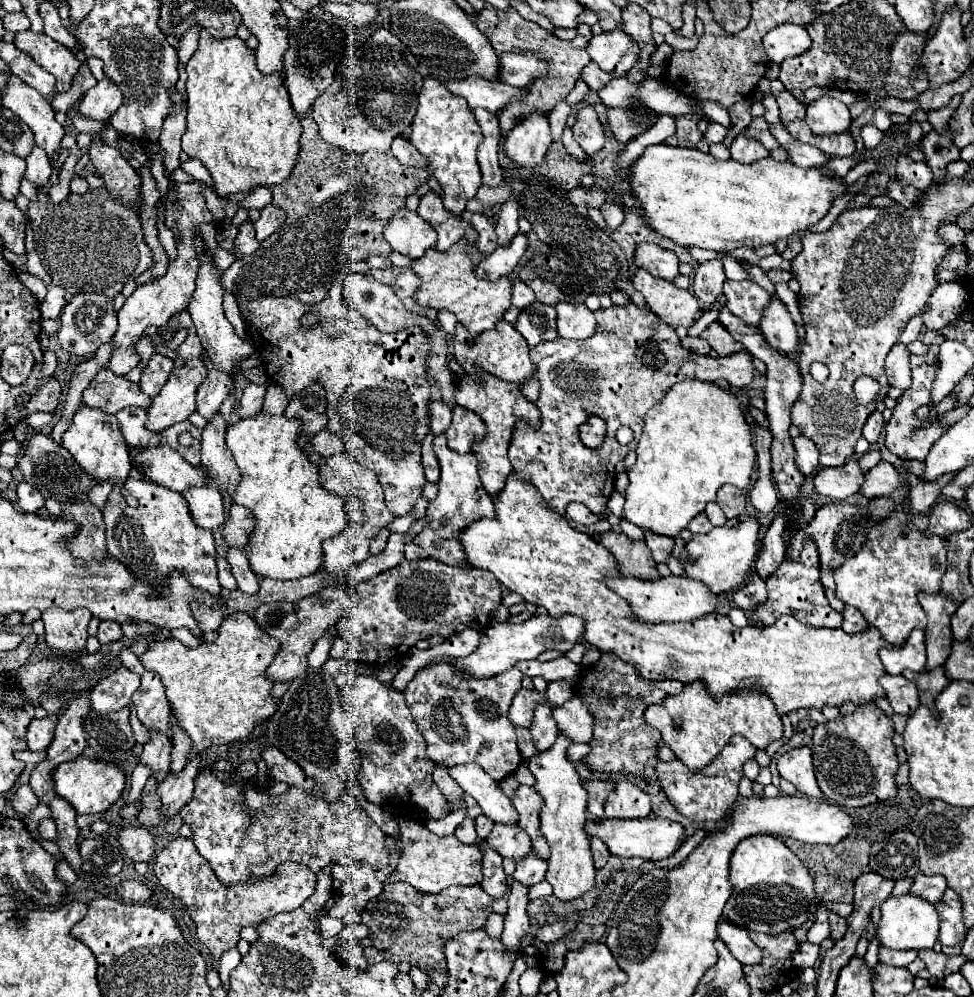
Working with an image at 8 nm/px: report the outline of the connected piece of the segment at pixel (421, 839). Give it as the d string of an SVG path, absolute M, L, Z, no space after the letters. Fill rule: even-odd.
M418 818L399 821L401 834L401 860L397 868L387 876L389 882L407 882L423 892L441 892L449 886L475 886L481 878L481 850L477 844L461 844L455 836L439 838L429 832Z

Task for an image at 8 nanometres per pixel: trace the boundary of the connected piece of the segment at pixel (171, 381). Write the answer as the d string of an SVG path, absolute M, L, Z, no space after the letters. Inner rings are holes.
M189 328L189 334L185 338L185 342L177 348L177 354L185 360L185 366L181 368L173 368L171 376L167 378L165 386L161 388L161 392L153 398L153 404L147 408L147 428L153 432L161 432L177 422L187 420L187 416L195 410L195 392L201 386L203 378L207 376L207 368L203 366L203 346L199 342L199 336L195 334L195 328Z

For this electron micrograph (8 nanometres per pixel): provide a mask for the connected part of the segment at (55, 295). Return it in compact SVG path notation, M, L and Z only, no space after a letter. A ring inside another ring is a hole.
M47 284L47 296L41 302L41 316L43 318L57 318L63 310L65 302L65 294L67 290L59 284Z

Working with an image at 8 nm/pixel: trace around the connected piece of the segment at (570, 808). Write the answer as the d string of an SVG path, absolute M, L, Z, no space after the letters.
M557 734L555 744L551 750L543 750L543 754L535 754L529 758L529 770L537 778L535 790L543 796L545 806L541 810L541 832L549 842L551 856L549 856L549 870L547 882L553 886L553 894L559 900L573 900L591 890L595 884L595 868L589 850L589 836L583 832L583 824L587 822L587 800L589 794L579 778L579 772L573 762L567 760L567 748L571 740Z

